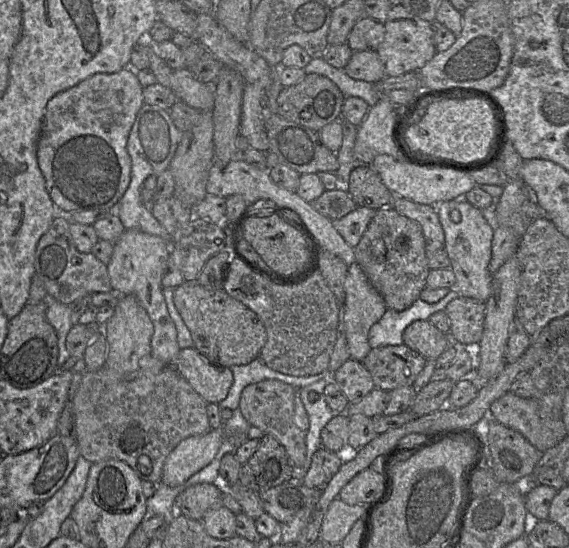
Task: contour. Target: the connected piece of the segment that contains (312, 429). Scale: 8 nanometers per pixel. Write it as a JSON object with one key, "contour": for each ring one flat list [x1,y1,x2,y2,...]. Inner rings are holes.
{"contour":[[323,378,298,391,309,418,306,435,306,459,302,466,293,469,292,479,303,480,308,471,312,457,321,447,321,431,336,414,325,400,324,389,330,378]]}

